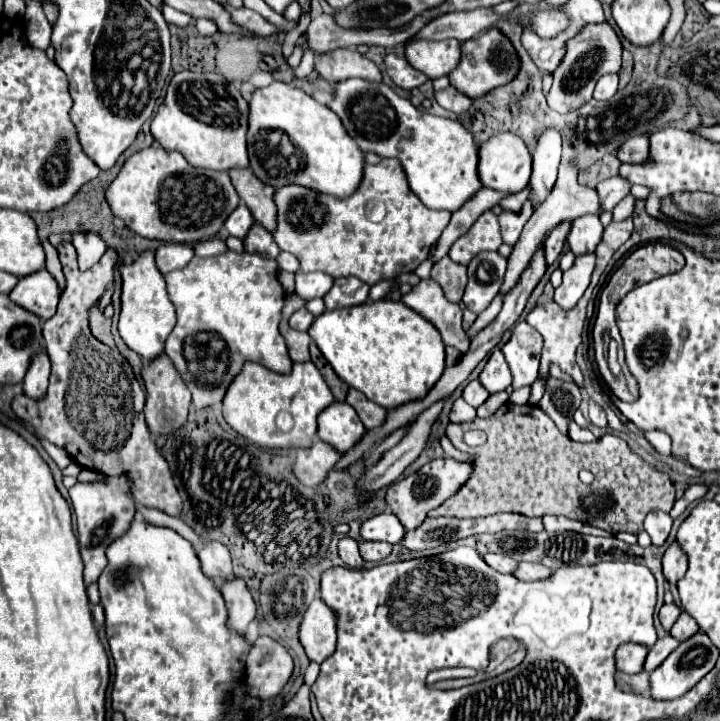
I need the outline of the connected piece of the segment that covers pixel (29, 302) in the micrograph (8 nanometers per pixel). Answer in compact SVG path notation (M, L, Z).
M42 270L20 278L16 288L10 292L10 298L28 312L34 312L42 320L48 320L56 314L60 288L54 276L48 270Z

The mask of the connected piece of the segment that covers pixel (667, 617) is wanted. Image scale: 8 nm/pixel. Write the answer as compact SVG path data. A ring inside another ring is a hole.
M664 604L658 618L660 618L660 624L664 626L666 632L670 632L670 628L674 626L674 622L678 620L678 616L682 614L682 610L676 606L676 604Z

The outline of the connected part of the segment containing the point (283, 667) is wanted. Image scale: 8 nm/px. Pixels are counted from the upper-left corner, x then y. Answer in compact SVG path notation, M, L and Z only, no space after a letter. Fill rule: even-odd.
M258 636L248 654L248 688L262 700L276 698L294 672L288 650L268 636Z

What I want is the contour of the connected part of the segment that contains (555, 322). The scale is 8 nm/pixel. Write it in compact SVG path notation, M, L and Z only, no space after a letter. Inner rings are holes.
M592 286L586 290L586 294L582 296L582 300L576 304L574 310L568 310L564 312L556 302L550 302L550 304L544 304L544 306L536 306L528 316L526 316L526 322L536 328L540 332L540 336L544 338L544 346L542 346L542 364L540 364L540 378L536 380L536 384L532 384L532 394L530 394L530 388L522 388L522 390L514 390L510 394L510 402L512 404L528 404L528 398L532 404L538 404L540 402L540 396L544 394L544 388L546 388L546 378L550 374L550 366L552 364L558 364L562 372L566 374L572 374L574 382L578 386L582 386L582 372L574 360L574 354L576 354L576 348L578 344L582 342L580 334L582 334L582 326L584 326L584 318L586 318L586 304L590 300L590 292L592 292Z

